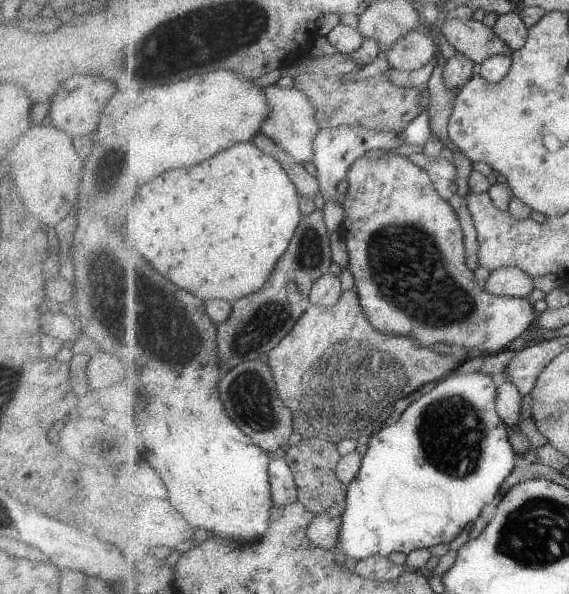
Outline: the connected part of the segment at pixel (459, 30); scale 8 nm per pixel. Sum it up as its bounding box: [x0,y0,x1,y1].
[442,16,513,65]

